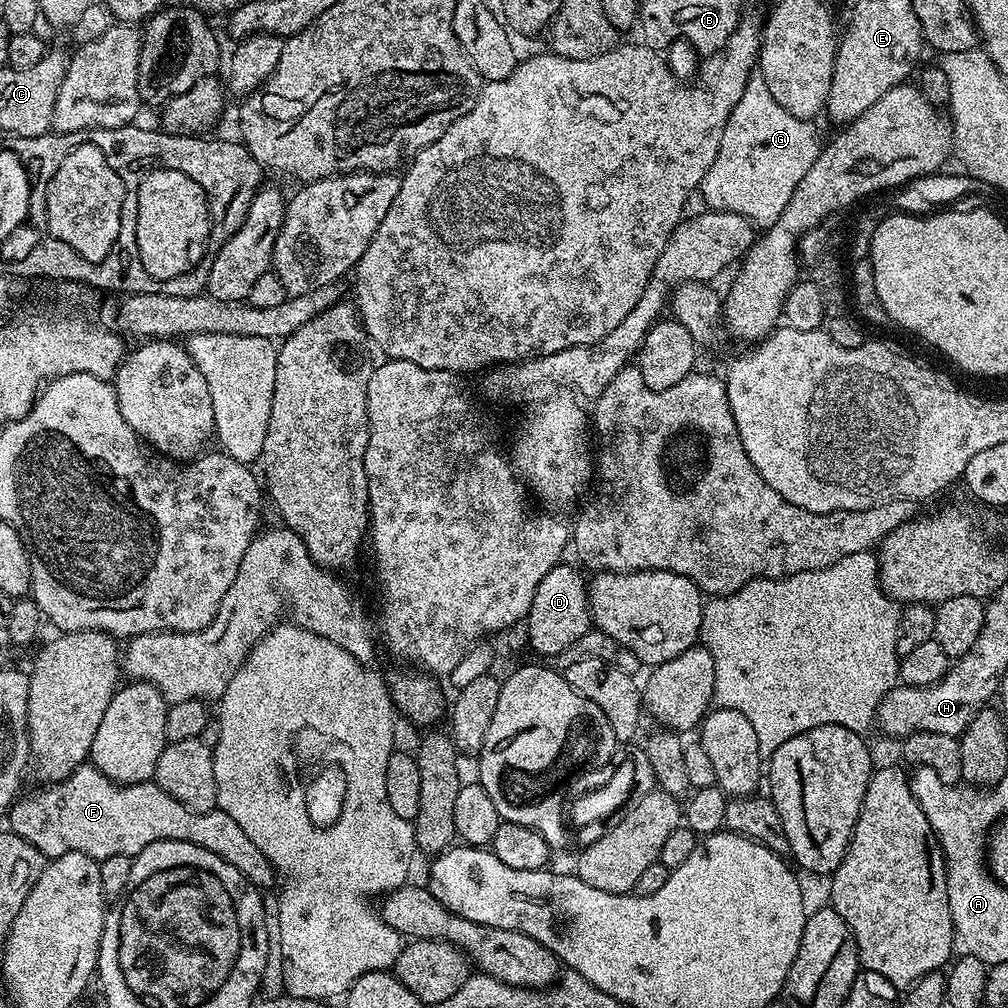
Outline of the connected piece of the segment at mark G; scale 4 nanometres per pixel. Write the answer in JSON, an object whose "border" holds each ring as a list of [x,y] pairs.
{"border":[[[753,74],[746,82],[746,90],[742,90],[742,98],[738,98],[738,106],[734,106],[734,110],[726,122],[726,130],[722,130],[722,142],[718,146],[718,158],[714,158],[714,166],[710,166],[710,170],[706,170],[704,180],[700,183],[698,192],[699,195],[704,195],[704,200],[708,203],[705,205],[714,212],[738,214],[749,220],[753,226],[760,230],[769,228],[774,222],[778,222],[782,210],[786,210],[786,202],[790,202],[790,194],[794,194],[798,182],[802,182],[806,170],[810,170],[810,166],[814,166],[814,162],[820,153],[822,139],[820,140],[819,134],[816,133],[816,126],[813,121],[794,118],[794,114],[790,114],[790,110],[782,110],[782,106],[778,106],[778,101],[774,99],[774,94],[770,94],[770,86],[766,86],[766,82],[759,74]]]}

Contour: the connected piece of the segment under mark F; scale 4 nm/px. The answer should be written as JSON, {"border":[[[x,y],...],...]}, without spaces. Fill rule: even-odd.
{"border":[[[90,762],[80,764],[65,780],[53,783],[45,792],[30,796],[26,800],[17,799],[10,809],[11,816],[10,831],[26,842],[30,842],[30,846],[34,846],[46,858],[55,858],[71,852],[81,852],[99,861],[115,856],[135,858],[142,850],[146,850],[146,846],[154,842],[173,840],[190,842],[194,846],[202,846],[210,850],[210,854],[218,854],[222,862],[230,862],[230,866],[237,868],[251,884],[261,890],[267,890],[271,884],[274,884],[274,869],[266,854],[262,854],[262,850],[258,850],[258,846],[250,842],[250,837],[239,828],[234,818],[230,818],[230,814],[219,810],[211,812],[190,810],[155,782],[113,784],[112,780],[106,778]]]}

